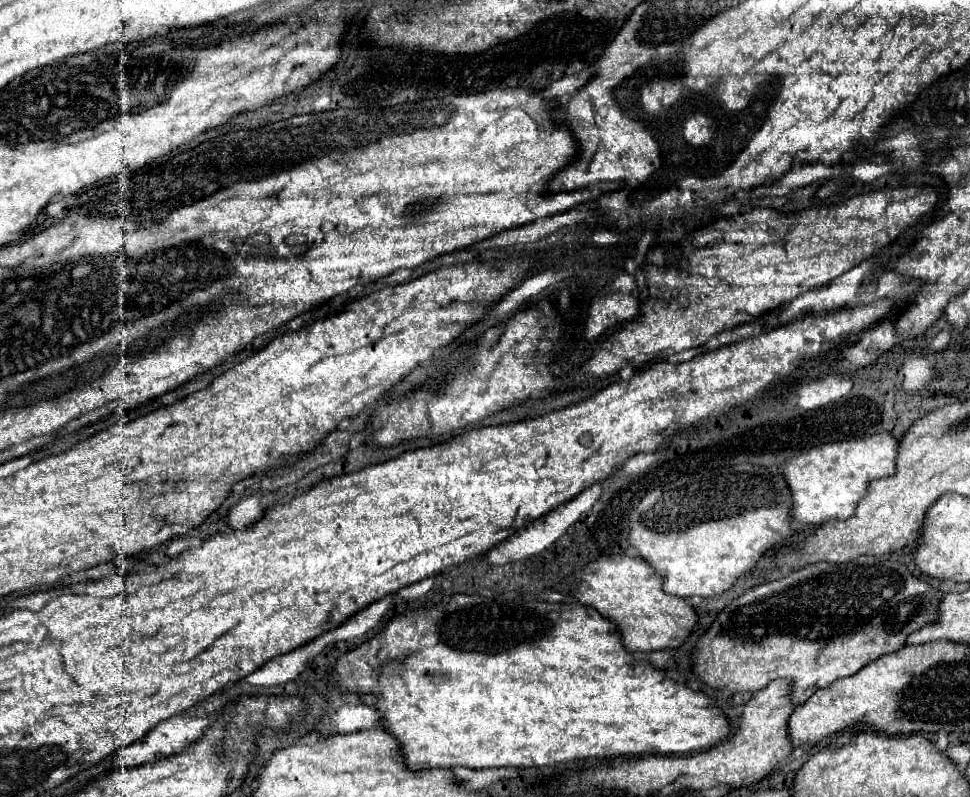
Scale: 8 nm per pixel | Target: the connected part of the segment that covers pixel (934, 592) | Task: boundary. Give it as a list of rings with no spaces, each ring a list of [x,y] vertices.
[[[858,557],[848,563],[806,565],[776,581],[748,589],[744,595],[724,607],[714,625],[698,641],[696,675],[712,689],[760,691],[778,677],[792,679],[792,699],[804,703],[818,689],[856,675],[862,667],[882,655],[896,653],[906,645],[908,635],[920,627],[938,621],[938,605],[944,593],[928,581],[916,577],[904,563],[890,561],[890,567],[876,557]]]

